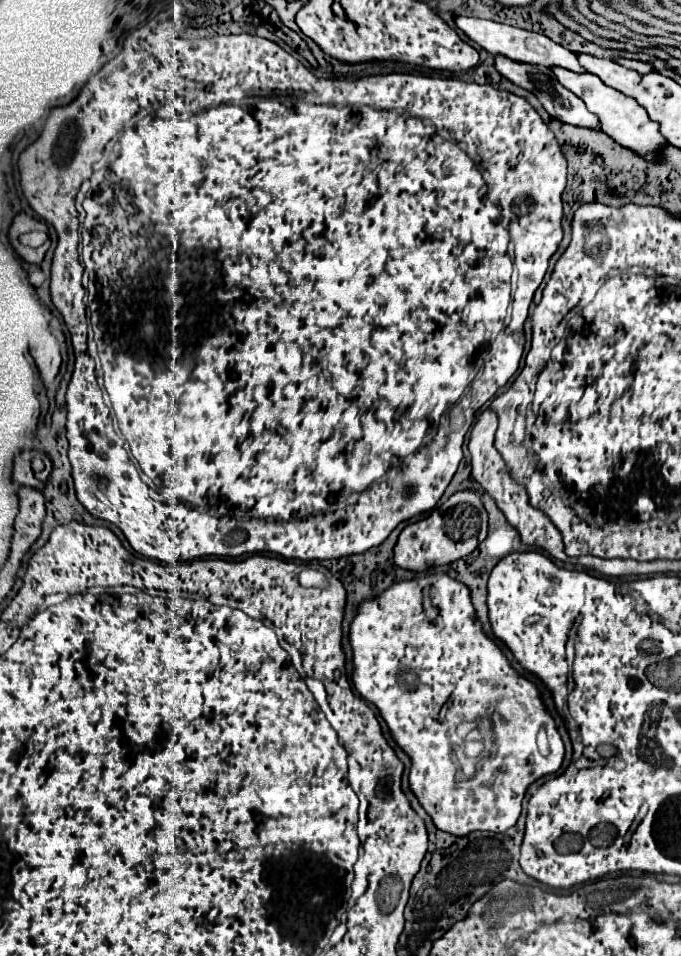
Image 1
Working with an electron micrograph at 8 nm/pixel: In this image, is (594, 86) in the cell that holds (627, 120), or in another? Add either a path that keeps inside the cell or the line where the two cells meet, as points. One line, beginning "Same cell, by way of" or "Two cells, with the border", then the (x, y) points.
Same cell, by way of (605, 109)

